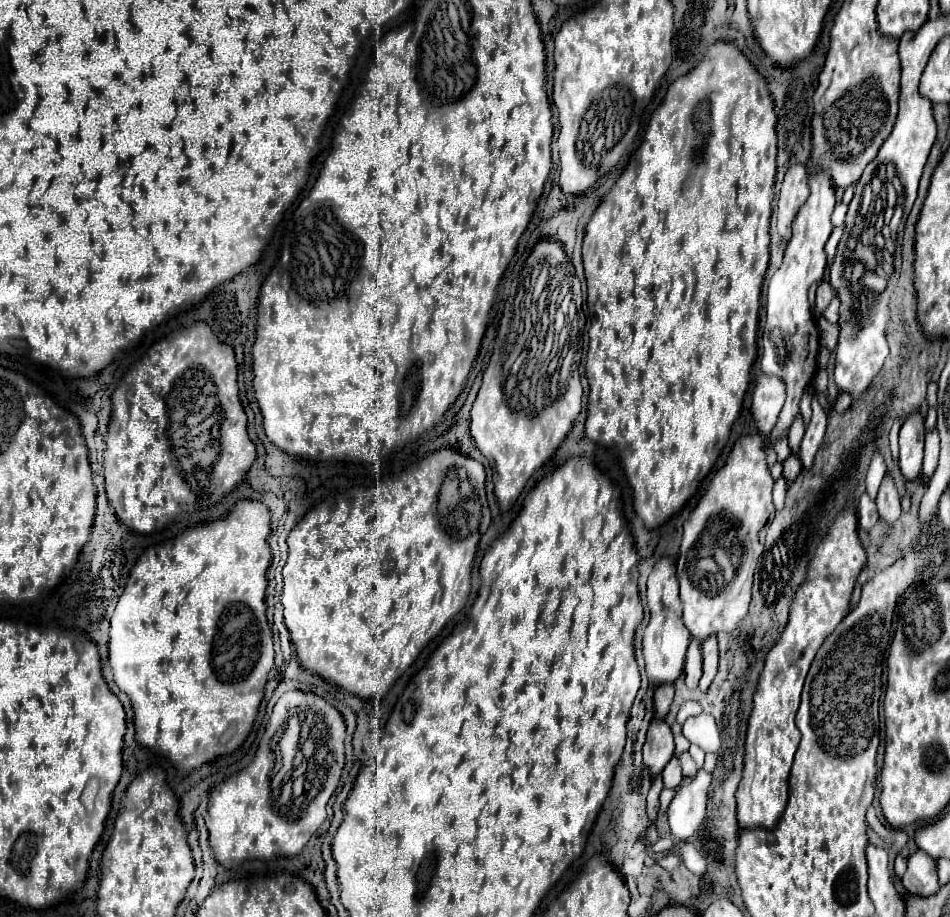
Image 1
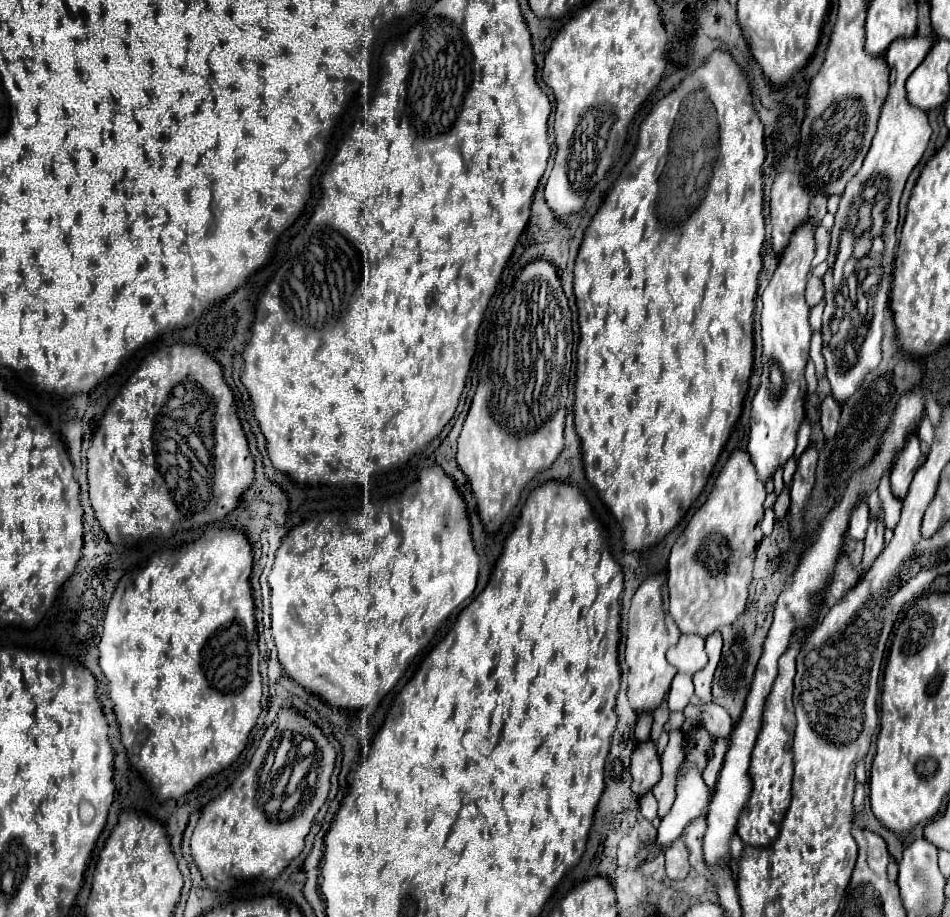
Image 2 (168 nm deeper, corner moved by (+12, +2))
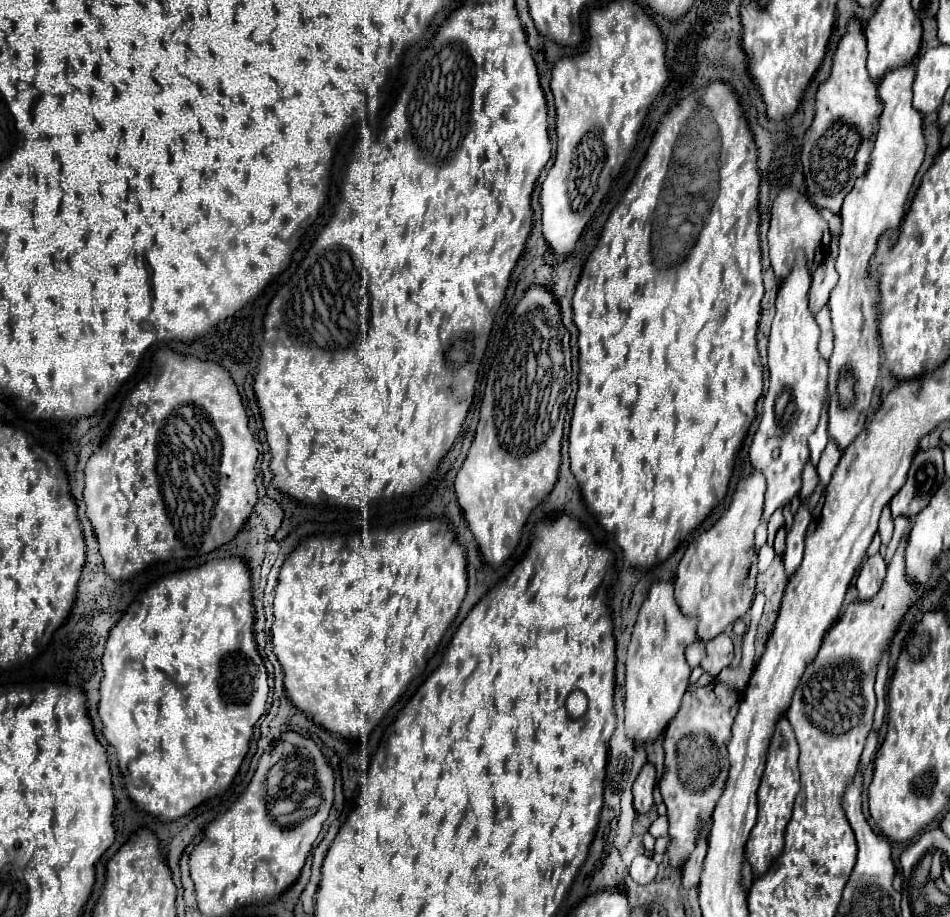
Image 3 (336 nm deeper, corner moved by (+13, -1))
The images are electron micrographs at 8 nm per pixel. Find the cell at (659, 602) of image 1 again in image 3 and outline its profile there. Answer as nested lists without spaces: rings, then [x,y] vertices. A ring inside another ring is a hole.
[[[655,582],[639,610],[629,644],[631,664],[625,682],[625,730],[633,742],[653,742],[679,710],[691,672],[683,652],[695,640],[695,622],[679,612],[673,600],[673,582]]]

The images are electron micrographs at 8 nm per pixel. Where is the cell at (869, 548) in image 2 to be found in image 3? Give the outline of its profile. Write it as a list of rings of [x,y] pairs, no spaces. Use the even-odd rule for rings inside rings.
[[[873,556],[867,558],[867,562],[863,564],[859,578],[857,578],[857,590],[859,590],[859,598],[861,600],[869,600],[877,594],[877,590],[881,588],[881,580],[885,576],[885,560],[881,556]]]

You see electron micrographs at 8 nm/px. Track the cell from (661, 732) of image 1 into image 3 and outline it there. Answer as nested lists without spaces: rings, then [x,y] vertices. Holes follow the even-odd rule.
[[[647,762],[633,782],[633,808],[637,814],[647,814],[649,808],[653,806],[655,782],[657,782],[655,766],[651,762]]]

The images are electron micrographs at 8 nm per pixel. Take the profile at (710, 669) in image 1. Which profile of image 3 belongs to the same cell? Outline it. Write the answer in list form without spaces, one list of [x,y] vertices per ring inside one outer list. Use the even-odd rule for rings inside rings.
[[[719,634],[707,642],[707,656],[701,662],[703,674],[709,676],[709,682],[713,682],[719,676],[719,672],[731,664],[731,660],[733,660],[731,638],[727,634]]]

